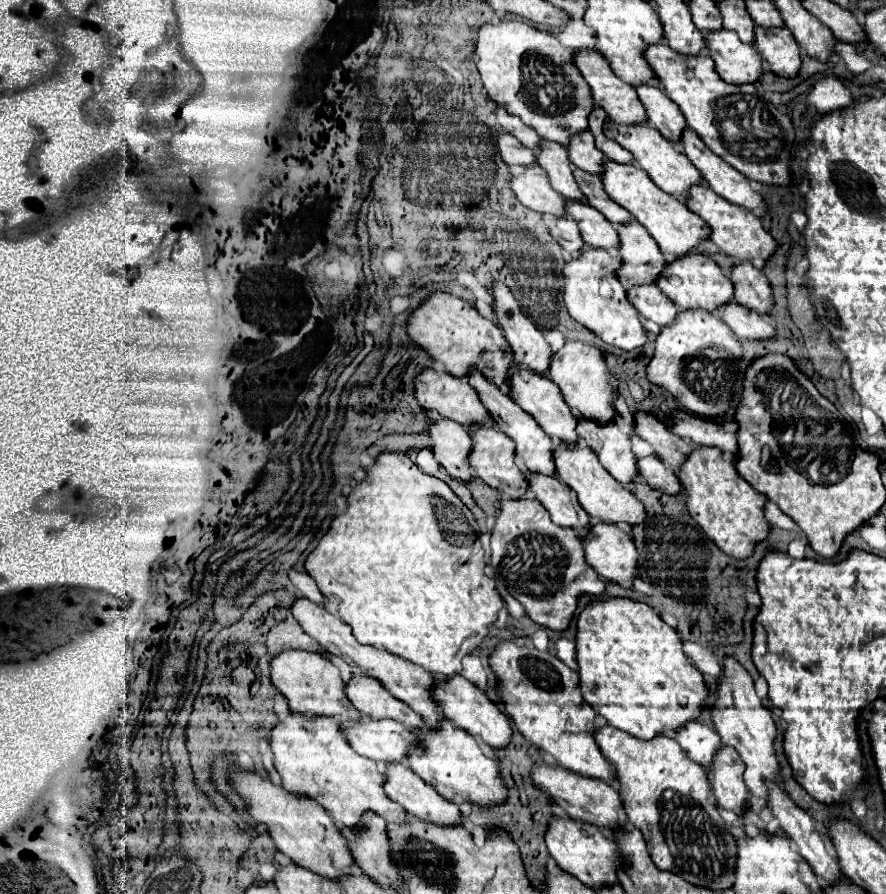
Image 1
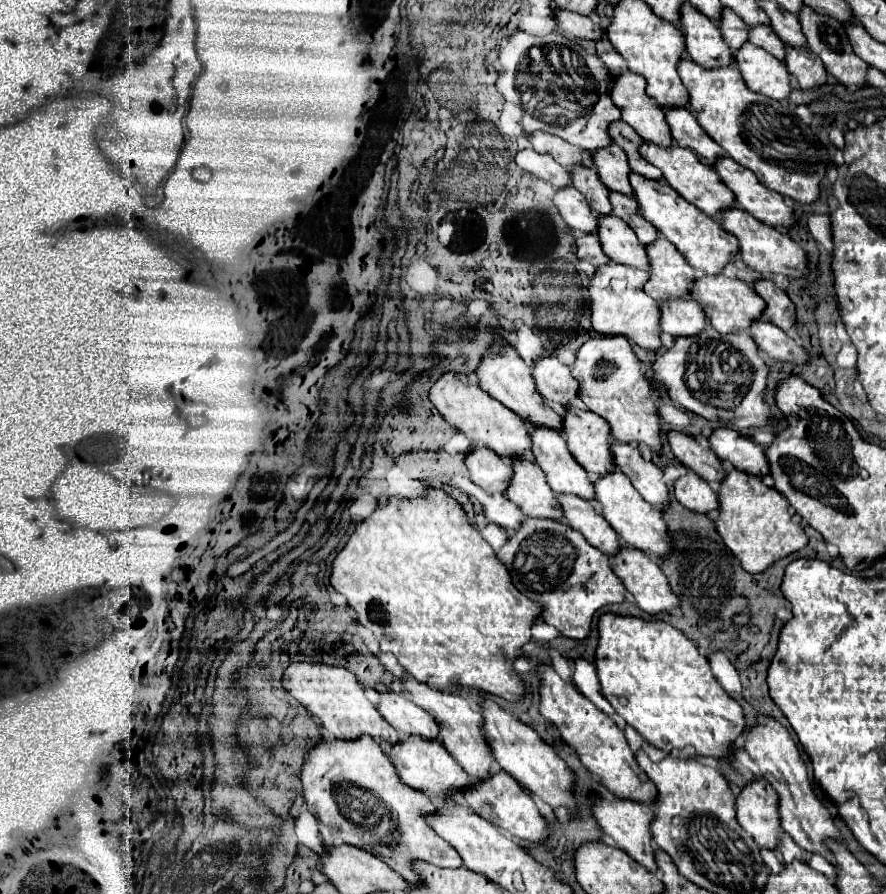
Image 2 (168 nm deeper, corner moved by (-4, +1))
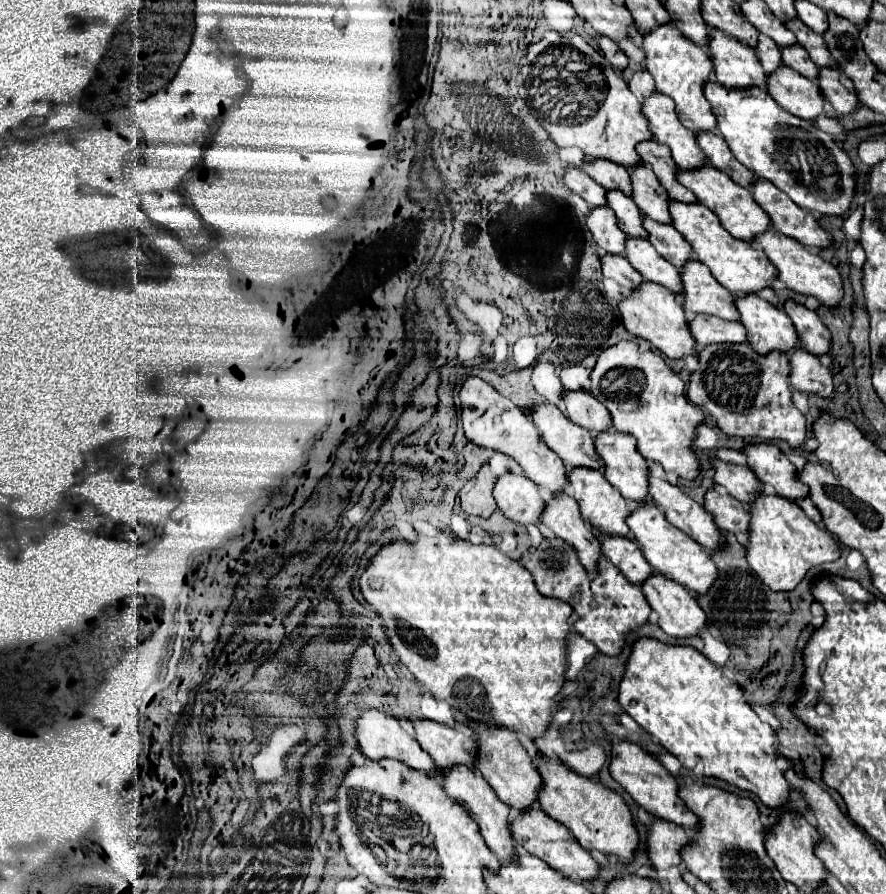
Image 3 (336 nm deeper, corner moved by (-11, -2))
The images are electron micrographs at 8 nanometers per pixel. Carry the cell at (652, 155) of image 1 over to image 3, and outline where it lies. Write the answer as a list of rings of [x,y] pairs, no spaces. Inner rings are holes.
[[[703,166],[701,170],[689,170],[689,172],[683,172],[679,170],[677,172],[677,180],[689,188],[703,206],[707,206],[711,212],[715,212],[721,220],[721,224],[725,226],[725,230],[737,238],[737,240],[753,240],[755,236],[767,232],[771,228],[771,222],[769,222],[769,216],[763,212],[763,208],[755,202],[751,190],[735,184],[725,172],[713,168],[713,166]]]

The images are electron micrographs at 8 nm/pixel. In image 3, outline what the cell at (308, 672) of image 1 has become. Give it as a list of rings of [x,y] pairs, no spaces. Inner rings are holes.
[[[367,710],[361,714],[361,718],[357,720],[357,740],[359,740],[361,752],[371,760],[393,758],[393,760],[403,762],[407,768],[425,772],[429,776],[441,776],[443,774],[443,770],[431,760],[431,756],[427,756],[427,752],[423,752],[419,742],[413,736],[409,736],[395,718],[383,714],[379,710]]]

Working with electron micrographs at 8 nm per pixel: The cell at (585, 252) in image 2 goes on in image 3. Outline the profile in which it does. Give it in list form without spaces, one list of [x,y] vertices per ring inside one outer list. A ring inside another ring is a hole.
[[[605,254],[605,256],[601,256],[601,264],[603,264],[603,276],[613,278],[627,292],[631,292],[631,290],[639,288],[639,284],[643,284],[643,276],[629,264],[629,260],[625,256]]]

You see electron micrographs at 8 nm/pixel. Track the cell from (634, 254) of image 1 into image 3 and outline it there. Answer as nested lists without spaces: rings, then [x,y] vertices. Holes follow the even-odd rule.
[[[689,260],[683,268],[683,308],[685,312],[713,314],[723,320],[739,320],[735,296],[729,294],[699,260]]]

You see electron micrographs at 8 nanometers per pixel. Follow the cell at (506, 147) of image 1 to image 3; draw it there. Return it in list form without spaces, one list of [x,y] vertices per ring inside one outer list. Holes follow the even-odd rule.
[[[567,168],[565,170],[565,184],[579,194],[589,206],[607,206],[607,190],[599,188],[595,180],[591,180],[583,170],[579,168]]]

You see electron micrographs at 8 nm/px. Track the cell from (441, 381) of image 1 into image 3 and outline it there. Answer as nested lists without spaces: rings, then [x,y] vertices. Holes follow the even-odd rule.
[[[477,376],[467,378],[467,382],[459,390],[459,398],[463,402],[463,416],[461,416],[463,430],[473,444],[499,450],[511,456],[527,472],[527,476],[549,494],[565,492],[569,480],[563,460],[559,460],[559,456],[551,452],[545,444],[539,444],[535,424],[521,408],[517,408],[511,400],[503,398],[491,384],[483,382]]]

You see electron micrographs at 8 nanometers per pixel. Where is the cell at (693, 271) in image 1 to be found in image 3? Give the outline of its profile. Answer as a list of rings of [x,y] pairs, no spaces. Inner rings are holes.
[[[757,294],[737,298],[735,306],[741,314],[741,322],[747,328],[747,340],[759,354],[767,352],[793,352],[801,346],[799,334],[791,318],[759,298]]]

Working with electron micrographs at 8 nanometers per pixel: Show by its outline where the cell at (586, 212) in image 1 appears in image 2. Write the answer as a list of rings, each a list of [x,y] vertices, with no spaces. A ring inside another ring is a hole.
[[[598,217],[598,237],[610,261],[632,265],[636,269],[648,269],[644,245],[620,217]]]

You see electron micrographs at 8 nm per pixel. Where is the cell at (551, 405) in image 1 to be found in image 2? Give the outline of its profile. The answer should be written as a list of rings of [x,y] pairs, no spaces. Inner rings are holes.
[[[568,405],[562,419],[562,435],[572,457],[592,475],[602,475],[612,469],[610,427],[596,413]]]

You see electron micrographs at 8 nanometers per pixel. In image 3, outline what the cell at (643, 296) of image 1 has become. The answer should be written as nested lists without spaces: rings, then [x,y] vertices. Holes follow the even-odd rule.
[[[697,314],[691,322],[691,334],[699,348],[709,344],[741,344],[747,342],[747,330],[741,322],[727,322],[717,316]]]

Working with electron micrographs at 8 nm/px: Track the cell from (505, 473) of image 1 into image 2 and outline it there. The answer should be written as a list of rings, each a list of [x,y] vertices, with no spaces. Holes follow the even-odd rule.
[[[530,455],[516,457],[516,461],[508,461],[508,465],[512,465],[512,483],[506,497],[528,517],[562,519],[562,509],[554,497],[554,491],[546,483],[544,473],[534,459]]]

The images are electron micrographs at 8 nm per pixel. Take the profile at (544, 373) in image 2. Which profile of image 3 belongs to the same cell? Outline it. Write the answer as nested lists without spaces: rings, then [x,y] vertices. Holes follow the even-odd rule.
[[[583,390],[565,392],[563,402],[567,406],[567,416],[575,424],[579,424],[581,428],[587,428],[593,434],[605,432],[613,426],[611,414],[607,412],[607,408],[597,398],[593,398]]]

